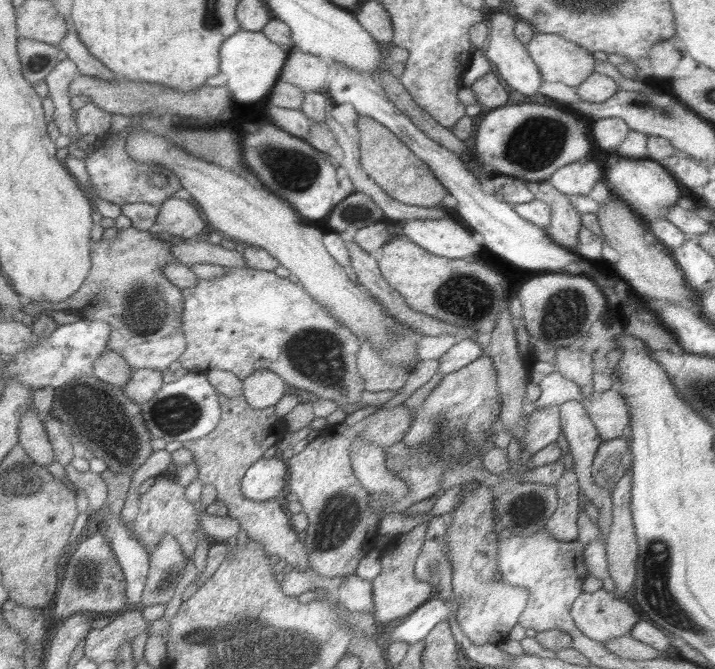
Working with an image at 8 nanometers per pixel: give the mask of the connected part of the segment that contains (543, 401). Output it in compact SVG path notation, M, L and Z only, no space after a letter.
M551 372L551 374L543 376L537 386L541 388L541 396L535 402L535 410L561 406L569 400L579 400L581 402L581 398L587 396L587 394L581 392L581 388L575 382L563 378L559 372Z

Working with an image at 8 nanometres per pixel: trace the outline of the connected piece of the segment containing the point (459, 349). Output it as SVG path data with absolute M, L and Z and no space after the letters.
M461 340L457 344L453 344L441 358L439 358L439 366L437 366L437 374L447 376L463 366L467 366L469 362L481 358L483 354L487 354L487 350L483 346L479 346L475 340Z

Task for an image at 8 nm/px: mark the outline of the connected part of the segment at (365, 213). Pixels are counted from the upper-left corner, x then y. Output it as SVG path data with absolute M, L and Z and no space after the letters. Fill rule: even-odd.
M355 192L341 200L331 214L327 216L327 226L339 234L343 242L353 242L355 232L359 228L371 226L371 224L381 224L383 220L381 208L371 202L371 198L363 192Z

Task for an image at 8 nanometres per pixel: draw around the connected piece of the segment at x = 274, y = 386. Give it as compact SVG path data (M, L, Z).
M255 370L249 378L243 380L243 396L247 404L255 410L275 406L283 398L285 390L287 384L269 370Z

